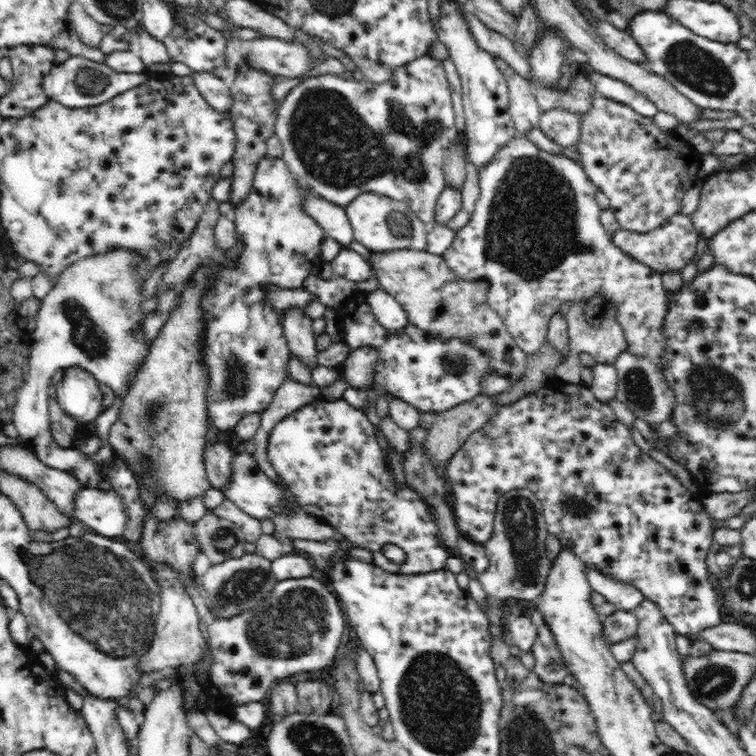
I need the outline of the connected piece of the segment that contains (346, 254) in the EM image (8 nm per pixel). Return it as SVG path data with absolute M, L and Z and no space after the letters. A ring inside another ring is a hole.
M342 248L329 264L337 274L354 282L368 280L373 275L373 268L366 258L352 249Z

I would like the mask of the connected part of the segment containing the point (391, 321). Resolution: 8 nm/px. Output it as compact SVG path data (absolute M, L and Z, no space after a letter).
M382 289L369 292L368 304L378 322L388 331L397 333L408 322L404 307L402 307L388 292Z

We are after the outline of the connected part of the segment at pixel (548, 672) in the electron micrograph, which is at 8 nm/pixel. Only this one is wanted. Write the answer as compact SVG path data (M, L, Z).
M542 623L538 630L538 636L531 652L535 659L533 672L544 680L545 684L563 684L566 676L569 676L567 665L564 663L561 651L556 643L554 634L546 623Z

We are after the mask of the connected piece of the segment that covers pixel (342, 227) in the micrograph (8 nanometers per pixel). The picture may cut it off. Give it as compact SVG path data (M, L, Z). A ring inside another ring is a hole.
M308 192L302 203L302 208L321 228L328 237L334 238L341 245L354 242L353 229L345 208L332 204L321 197Z

